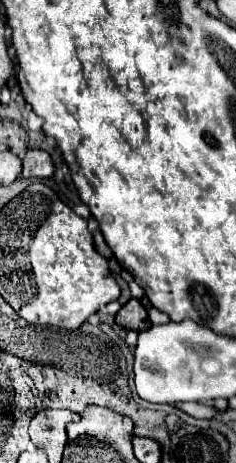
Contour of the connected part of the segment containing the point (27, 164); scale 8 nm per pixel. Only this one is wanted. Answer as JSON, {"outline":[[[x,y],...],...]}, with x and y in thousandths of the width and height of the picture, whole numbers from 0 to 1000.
{"outline":[[[123,324],[97,341],[97,384],[208,384],[225,367],[216,337],[191,324]]]}

